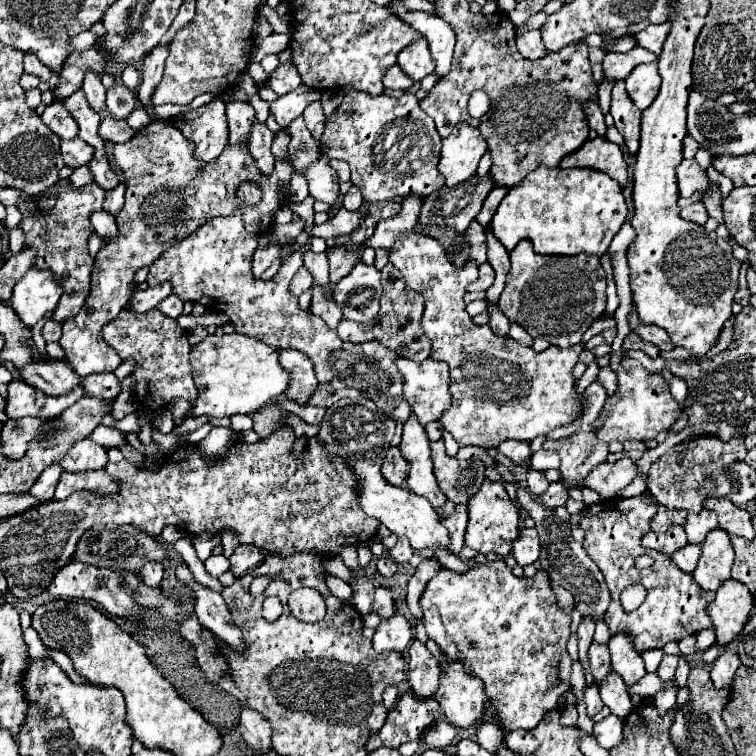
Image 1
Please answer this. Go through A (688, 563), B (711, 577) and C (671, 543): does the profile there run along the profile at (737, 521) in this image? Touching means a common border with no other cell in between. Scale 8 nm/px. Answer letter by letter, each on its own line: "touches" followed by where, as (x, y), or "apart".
A: apart
B: touches (724, 529)
C: apart

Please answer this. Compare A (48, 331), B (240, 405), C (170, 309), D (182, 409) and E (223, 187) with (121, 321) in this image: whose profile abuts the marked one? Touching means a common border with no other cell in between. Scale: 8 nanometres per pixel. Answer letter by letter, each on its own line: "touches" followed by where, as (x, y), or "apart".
A: apart
B: touches (192, 376)
C: touches (165, 314)
D: touches (180, 398)
E: touches (106, 323)

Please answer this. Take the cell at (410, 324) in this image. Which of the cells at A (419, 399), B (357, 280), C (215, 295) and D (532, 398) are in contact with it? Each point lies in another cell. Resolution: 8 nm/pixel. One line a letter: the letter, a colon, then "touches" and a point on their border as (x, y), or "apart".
A: touches (412, 359)
B: touches (372, 319)
C: touches (365, 341)
D: touches (422, 313)

